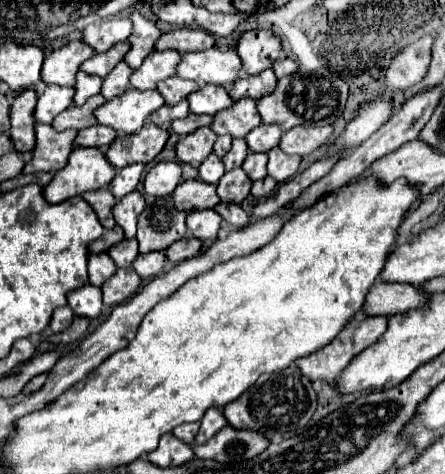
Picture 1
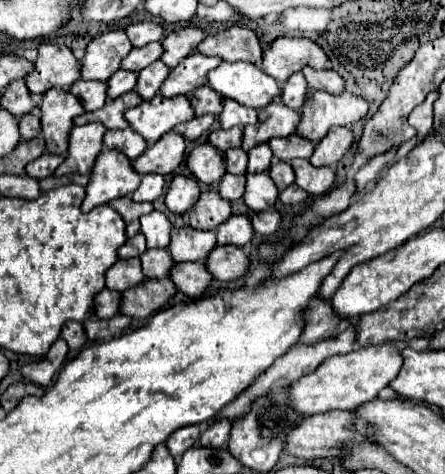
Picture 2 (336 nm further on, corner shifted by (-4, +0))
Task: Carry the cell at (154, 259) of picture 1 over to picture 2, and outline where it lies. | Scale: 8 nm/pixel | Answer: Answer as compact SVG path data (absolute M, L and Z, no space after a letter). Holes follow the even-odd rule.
M174 262L168 278L182 294L190 298L198 298L212 280L208 270L204 268L204 262Z

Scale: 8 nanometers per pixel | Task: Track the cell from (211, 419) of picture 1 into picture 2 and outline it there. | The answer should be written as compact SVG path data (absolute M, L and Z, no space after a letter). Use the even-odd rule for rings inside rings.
M216 418L212 424L204 426L204 432L200 434L200 444L202 446L210 446L210 448L218 448L218 446L226 446L228 444L228 434L230 434L230 426L232 422L226 418Z

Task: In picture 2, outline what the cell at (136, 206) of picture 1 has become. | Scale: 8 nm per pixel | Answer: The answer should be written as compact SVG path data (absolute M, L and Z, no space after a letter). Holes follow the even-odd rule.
M154 210L150 214L140 216L140 232L146 236L148 248L166 248L168 240L170 240L170 232L172 232L172 224L168 222L168 218Z

